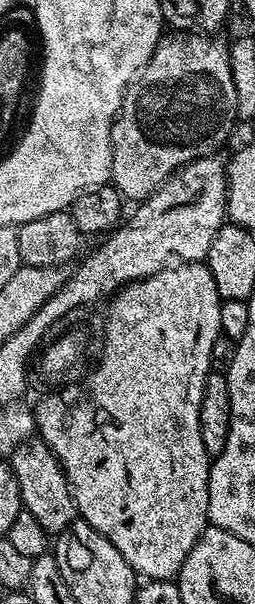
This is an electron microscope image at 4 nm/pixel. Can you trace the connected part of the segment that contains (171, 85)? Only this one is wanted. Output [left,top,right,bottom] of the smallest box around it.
[110,34,237,203]

